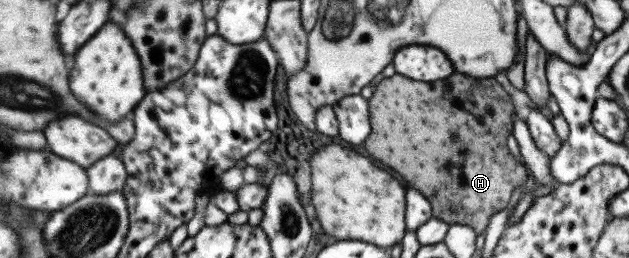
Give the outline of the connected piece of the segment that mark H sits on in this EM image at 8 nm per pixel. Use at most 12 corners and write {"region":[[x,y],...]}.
{"region":[[384,77],[364,148],[478,235],[528,176],[493,77]]}

